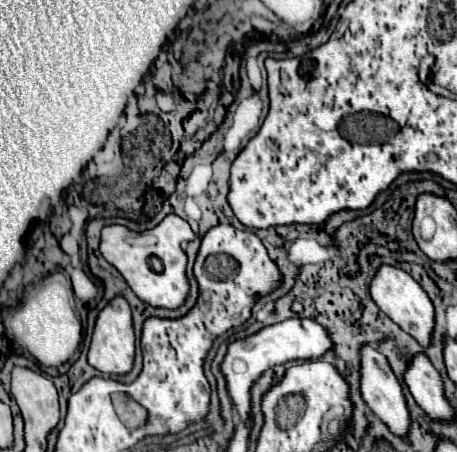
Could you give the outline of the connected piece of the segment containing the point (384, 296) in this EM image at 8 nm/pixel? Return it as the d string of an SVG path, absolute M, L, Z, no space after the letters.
M380 264L372 282L370 282L370 296L376 302L376 306L388 314L402 330L412 334L422 346L428 346L430 332L434 326L434 306L428 298L428 294L422 290L422 286L404 270Z

